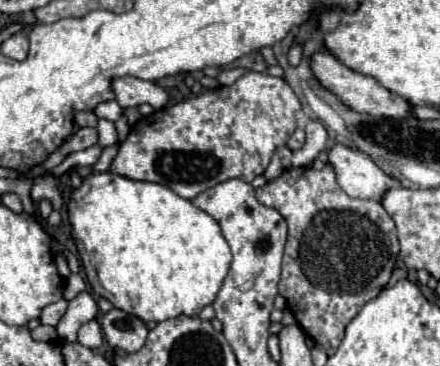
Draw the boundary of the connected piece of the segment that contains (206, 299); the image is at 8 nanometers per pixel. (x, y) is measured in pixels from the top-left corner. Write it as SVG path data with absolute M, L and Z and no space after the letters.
M110 171L88 175L78 189L72 189L68 221L86 281L94 293L146 323L160 323L178 315L198 315L202 307L214 301L232 261L218 223L160 183L134 181Z

